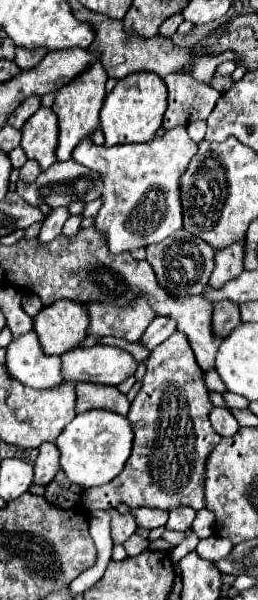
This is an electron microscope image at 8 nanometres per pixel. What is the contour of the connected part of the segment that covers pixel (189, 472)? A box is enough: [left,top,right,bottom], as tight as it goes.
[84,332,220,512]

